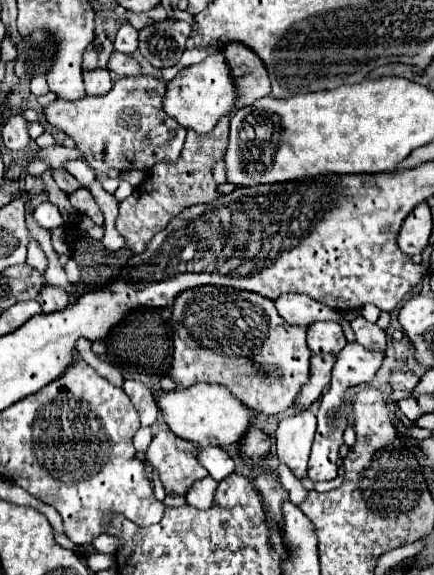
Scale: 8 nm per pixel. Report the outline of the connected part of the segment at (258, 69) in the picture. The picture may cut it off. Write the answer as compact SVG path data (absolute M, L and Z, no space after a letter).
M230 42L224 46L224 54L232 68L232 78L240 90L240 108L254 104L258 98L270 96L268 70L254 50L240 42Z

